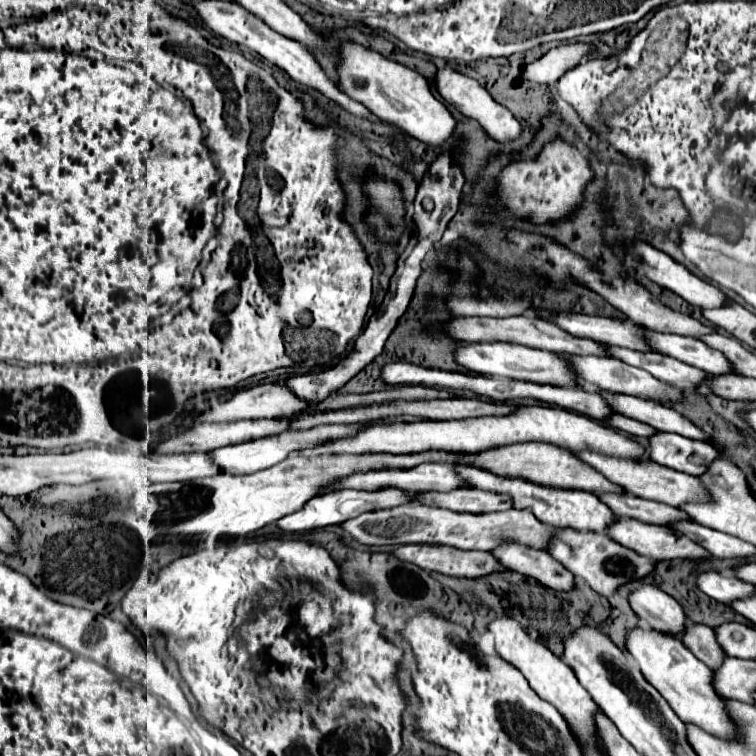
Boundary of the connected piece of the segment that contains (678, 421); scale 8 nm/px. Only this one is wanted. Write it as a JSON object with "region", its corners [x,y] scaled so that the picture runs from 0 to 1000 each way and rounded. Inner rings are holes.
{"region":[[[796,519],[796,524],[804,529],[807,537],[812,537],[825,550],[847,556],[852,561],[860,561],[862,566],[868,566],[873,571],[892,571],[892,574],[907,577],[913,582],[942,585],[921,561],[915,561],[910,553],[905,553],[902,548],[897,548],[894,542],[889,542],[884,537],[876,537],[870,532],[862,532],[862,529],[825,524],[825,521]]]}

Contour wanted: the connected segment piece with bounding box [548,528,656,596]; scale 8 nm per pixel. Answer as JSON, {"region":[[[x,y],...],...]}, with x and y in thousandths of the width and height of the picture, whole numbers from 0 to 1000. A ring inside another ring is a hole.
{"region":[[[741,698],[725,720],[725,730],[762,765],[775,767],[780,778],[786,778],[796,788],[810,788],[823,772],[854,765],[868,749],[865,741],[847,735],[844,730],[812,717],[802,704],[765,704],[757,698]]]}

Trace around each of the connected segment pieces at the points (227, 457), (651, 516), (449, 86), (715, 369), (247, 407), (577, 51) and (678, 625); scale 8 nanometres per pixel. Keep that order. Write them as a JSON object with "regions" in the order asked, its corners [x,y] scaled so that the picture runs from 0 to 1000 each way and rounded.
{"regions":[[[[423,561],[421,566],[410,566],[405,571],[373,571],[368,577],[341,579],[299,593],[283,595],[286,614],[302,624],[302,627],[336,627],[341,622],[357,619],[373,608],[378,608],[384,601],[394,598],[394,593],[405,593],[405,587],[426,587],[426,582],[444,582],[447,577],[463,577],[463,571],[474,571],[474,566],[487,566],[489,561]]],[[[796,653],[791,656],[802,669],[810,672],[815,683],[823,685],[839,685],[849,688],[854,693],[870,693],[870,696],[886,696],[886,688],[915,688],[902,677],[899,672],[865,664],[865,661],[852,661],[836,653]]],[[[587,87],[587,90],[579,90],[579,93],[577,93],[577,119],[582,122],[582,127],[585,127],[593,138],[603,140],[614,153],[632,159],[635,167],[638,167],[651,183],[656,183],[656,185],[661,185],[661,188],[669,188],[669,185],[675,185],[675,183],[683,183],[683,180],[690,175],[688,161],[677,153],[677,148],[675,148],[672,143],[667,143],[667,140],[661,140],[659,135],[653,135],[651,127],[648,127],[627,103],[614,101],[614,98],[598,93],[595,87]]],[[[854,437],[854,444],[857,444],[860,458],[868,460],[873,468],[889,471],[894,476],[902,476],[902,479],[921,484],[926,489],[934,489],[939,495],[950,495],[950,497],[955,492],[974,495],[966,476],[960,476],[960,471],[955,471],[955,466],[944,466],[939,458],[929,455],[929,450],[892,444],[892,442],[873,442],[873,439],[862,439],[862,437]]],[[[344,508],[336,513],[323,513],[312,519],[304,529],[283,534],[275,545],[265,548],[265,558],[312,558],[320,553],[347,553],[347,550],[376,550],[378,545],[394,545],[394,540],[407,540],[405,529],[389,524],[381,511],[373,508]]],[[[772,56],[735,61],[725,66],[714,79],[698,85],[693,90],[693,103],[714,111],[733,111],[743,103],[743,98],[749,98],[749,93],[762,90],[762,85],[780,79],[783,71],[786,61]]],[[[852,772],[841,783],[836,783],[833,802],[854,823],[857,831],[886,836],[886,841],[897,841],[897,836],[907,831],[907,812],[902,802],[868,775]]]]}

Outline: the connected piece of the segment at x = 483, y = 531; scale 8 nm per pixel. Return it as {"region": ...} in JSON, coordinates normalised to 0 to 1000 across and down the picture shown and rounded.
{"region":[[[537,667],[513,675],[495,675],[476,680],[466,688],[458,688],[455,701],[463,704],[479,720],[500,720],[500,722],[532,722],[532,720],[590,720],[611,728],[653,728],[664,717],[685,717],[698,725],[722,728],[722,714],[728,714],[730,696],[709,688],[704,677],[696,675],[669,675],[651,680],[616,680],[601,677],[579,669],[558,669],[558,667]]]}

